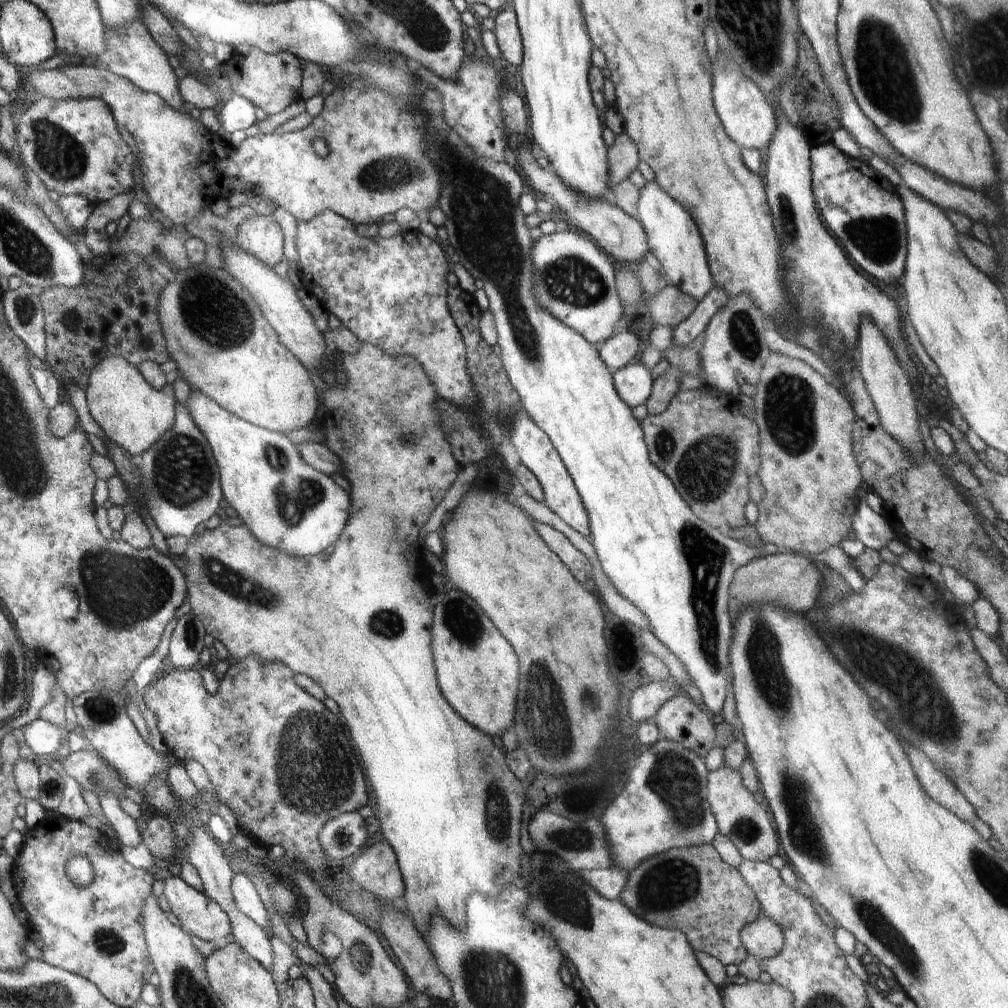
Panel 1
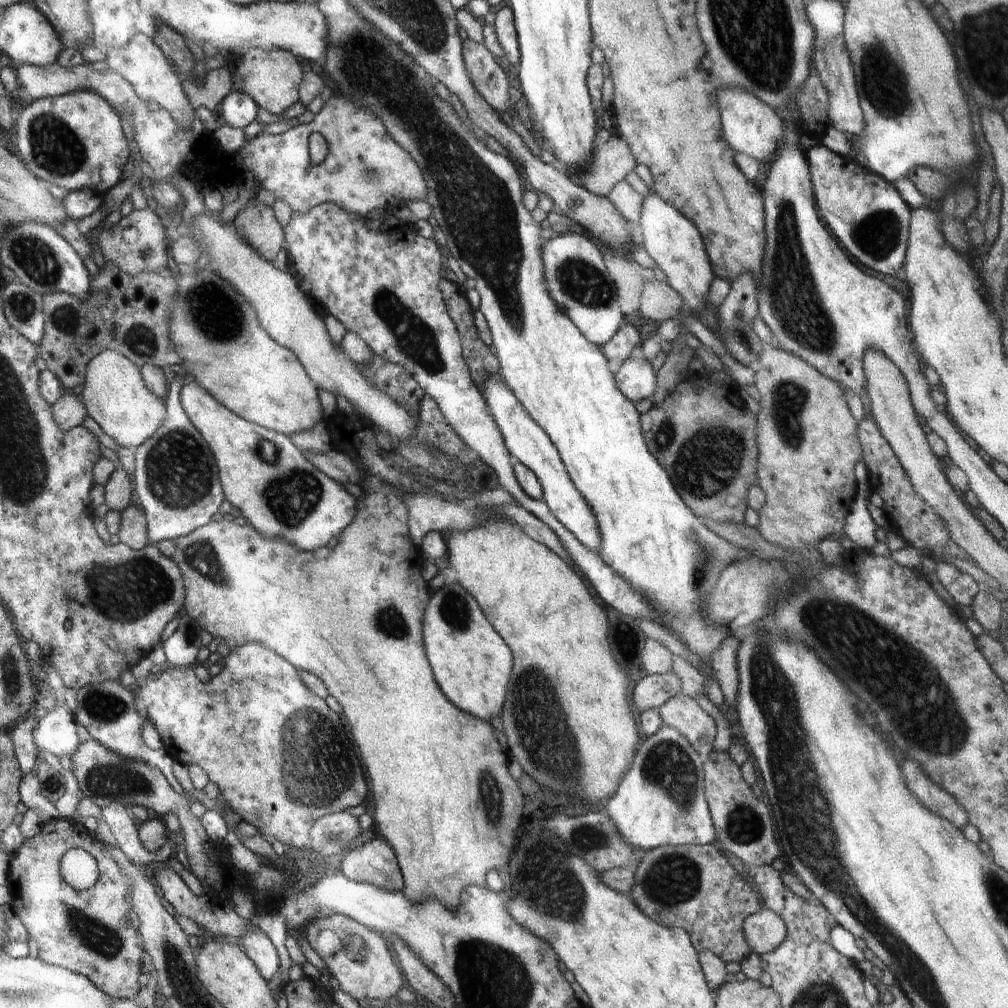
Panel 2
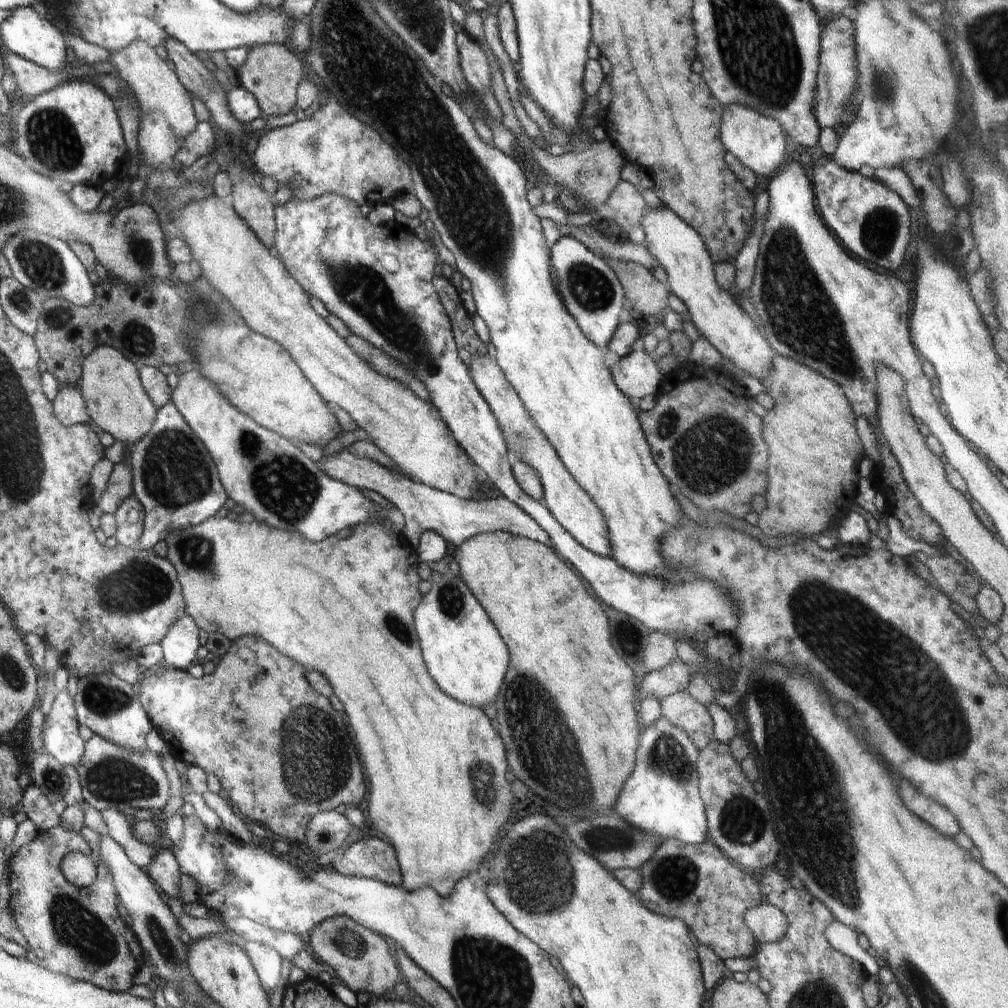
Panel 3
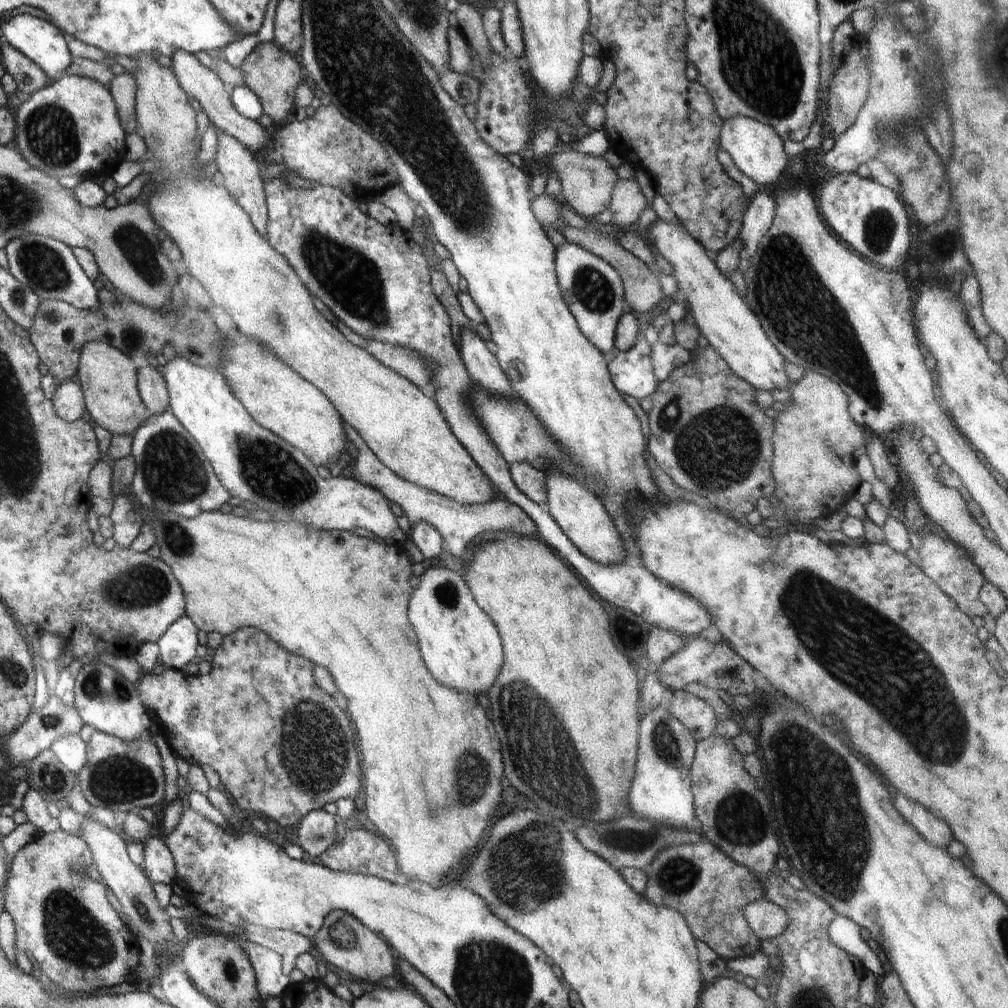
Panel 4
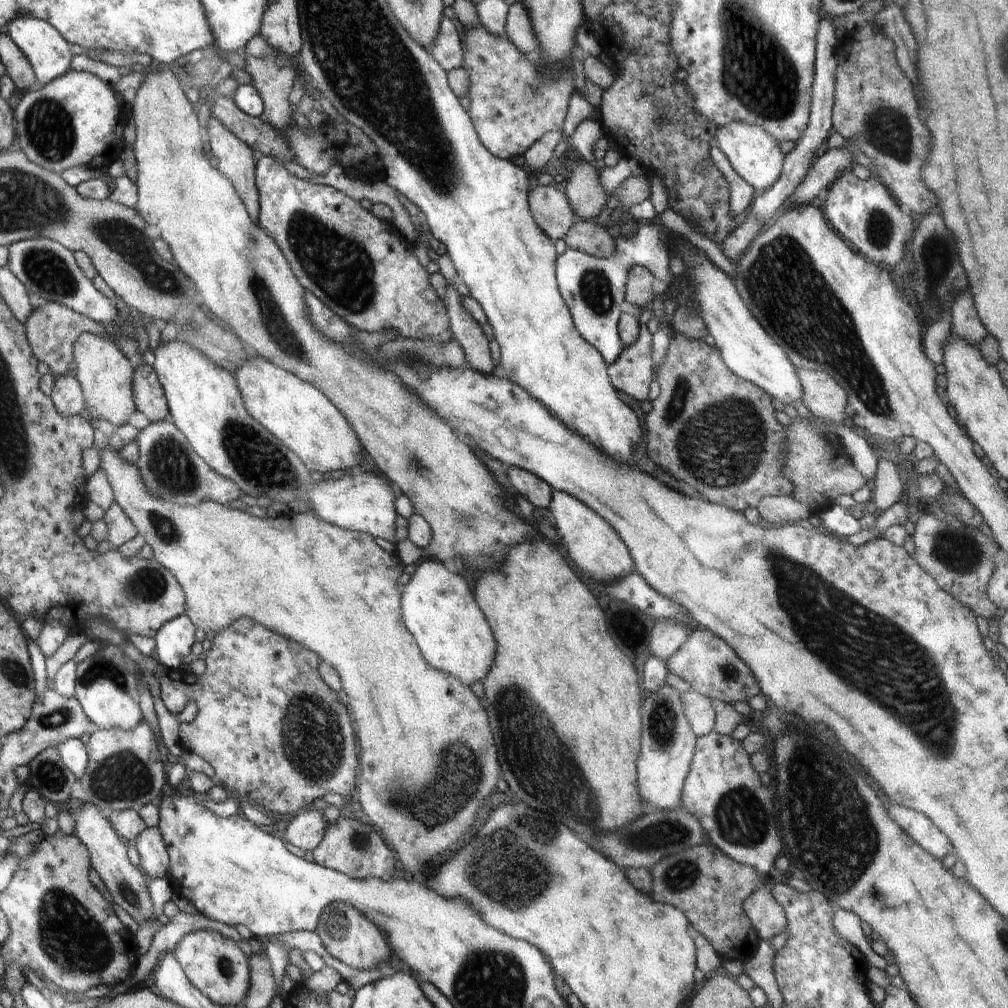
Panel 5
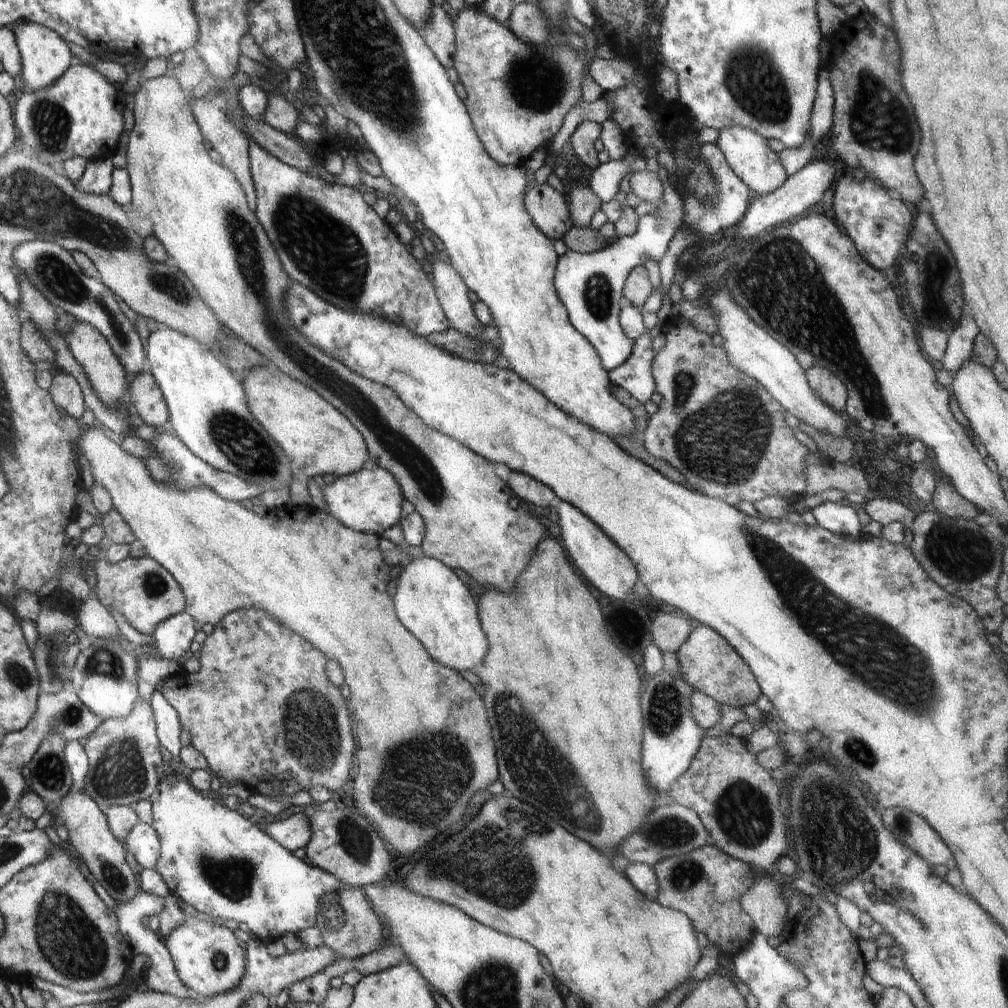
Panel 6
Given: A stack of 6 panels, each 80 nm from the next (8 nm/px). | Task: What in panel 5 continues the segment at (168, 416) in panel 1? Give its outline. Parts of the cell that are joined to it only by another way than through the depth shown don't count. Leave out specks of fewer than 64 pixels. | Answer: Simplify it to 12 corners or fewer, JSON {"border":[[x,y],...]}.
{"border":[[84,332],[73,374],[96,420],[136,412],[134,368],[114,341]]}

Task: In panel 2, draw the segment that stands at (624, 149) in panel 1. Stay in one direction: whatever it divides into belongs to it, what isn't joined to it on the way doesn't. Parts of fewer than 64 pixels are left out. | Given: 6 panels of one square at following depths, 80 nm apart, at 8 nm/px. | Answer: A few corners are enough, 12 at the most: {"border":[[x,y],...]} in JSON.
{"border":[[612,134],[576,175],[606,196],[636,165],[626,140]]}

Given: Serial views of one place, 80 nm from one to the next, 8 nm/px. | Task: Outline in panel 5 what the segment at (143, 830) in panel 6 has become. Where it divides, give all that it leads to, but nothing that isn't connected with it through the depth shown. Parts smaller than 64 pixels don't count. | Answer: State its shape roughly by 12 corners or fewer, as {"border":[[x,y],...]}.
{"border":[[147,827],[132,844],[139,866],[166,879],[171,861],[159,828]]}

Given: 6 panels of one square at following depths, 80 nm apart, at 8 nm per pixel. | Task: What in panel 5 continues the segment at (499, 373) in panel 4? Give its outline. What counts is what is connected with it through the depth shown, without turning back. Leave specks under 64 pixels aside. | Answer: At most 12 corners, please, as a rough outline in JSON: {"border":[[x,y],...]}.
{"border":[[456,282],[442,302],[470,368],[492,374],[489,341],[464,306]]}

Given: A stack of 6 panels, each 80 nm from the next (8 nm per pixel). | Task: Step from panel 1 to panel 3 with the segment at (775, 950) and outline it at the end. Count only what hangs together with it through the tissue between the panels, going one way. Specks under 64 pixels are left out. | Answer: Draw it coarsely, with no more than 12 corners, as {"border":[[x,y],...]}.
{"border":[[768,902],[744,920],[758,944],[785,938],[786,915]]}

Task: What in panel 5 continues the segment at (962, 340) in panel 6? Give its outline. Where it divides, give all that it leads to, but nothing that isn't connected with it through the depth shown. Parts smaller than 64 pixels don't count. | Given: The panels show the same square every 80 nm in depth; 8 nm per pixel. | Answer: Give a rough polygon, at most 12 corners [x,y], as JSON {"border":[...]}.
{"border":[[970,290],[952,304],[952,332],[978,344],[988,334]]}

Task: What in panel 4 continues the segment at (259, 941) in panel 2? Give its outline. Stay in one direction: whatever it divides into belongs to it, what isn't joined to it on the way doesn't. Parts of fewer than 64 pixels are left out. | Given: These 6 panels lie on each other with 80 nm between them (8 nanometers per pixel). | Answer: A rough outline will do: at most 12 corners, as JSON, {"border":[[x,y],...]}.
{"border":[[246,942],[261,1001],[281,997],[289,978],[274,950]]}

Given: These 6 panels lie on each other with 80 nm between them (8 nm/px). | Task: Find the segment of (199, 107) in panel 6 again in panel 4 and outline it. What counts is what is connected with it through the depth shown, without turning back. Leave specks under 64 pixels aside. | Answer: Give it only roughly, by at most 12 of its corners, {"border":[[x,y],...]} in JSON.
{"border":[[216,131],[224,186],[267,237],[263,164],[235,137]]}

